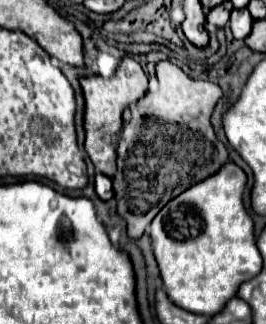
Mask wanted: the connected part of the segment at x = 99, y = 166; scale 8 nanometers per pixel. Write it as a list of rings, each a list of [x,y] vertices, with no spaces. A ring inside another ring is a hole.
[[[124,56],[118,62],[112,78],[104,78],[104,76],[94,74],[94,76],[80,76],[78,82],[84,92],[84,130],[86,130],[84,150],[98,172],[112,176],[114,174],[114,148],[118,142],[118,128],[122,126],[124,112],[128,110],[128,106],[146,94],[148,78],[146,78],[142,66],[132,56]]]

